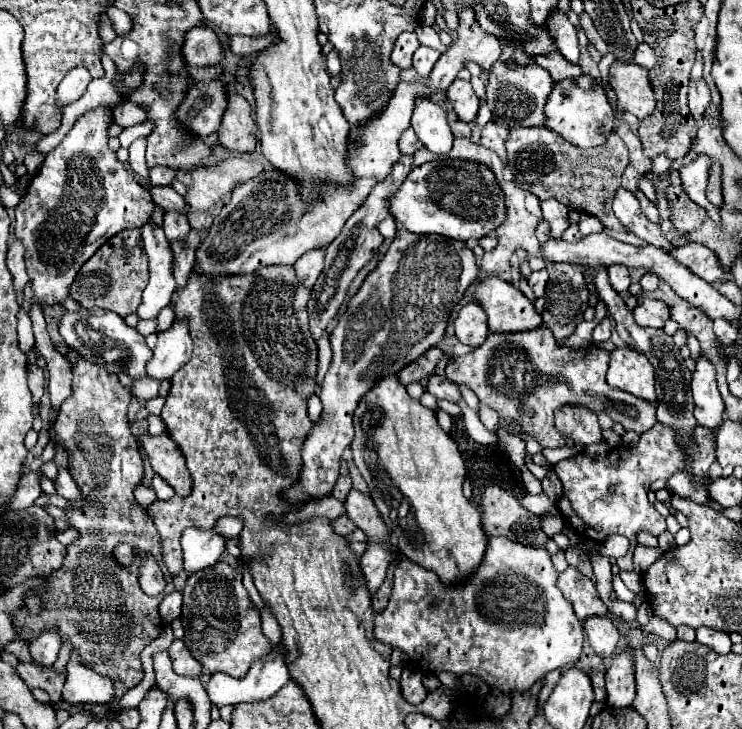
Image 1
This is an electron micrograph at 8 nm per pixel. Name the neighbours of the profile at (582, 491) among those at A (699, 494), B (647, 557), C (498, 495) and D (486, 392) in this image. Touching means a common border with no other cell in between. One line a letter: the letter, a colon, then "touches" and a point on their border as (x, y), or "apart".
A: touches (690, 473)
B: touches (632, 556)
C: apart
D: touches (649, 428)

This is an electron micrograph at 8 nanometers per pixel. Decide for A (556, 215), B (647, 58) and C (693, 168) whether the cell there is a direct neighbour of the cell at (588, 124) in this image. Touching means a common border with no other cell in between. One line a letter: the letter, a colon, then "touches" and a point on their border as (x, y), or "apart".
A: apart
B: apart
C: apart

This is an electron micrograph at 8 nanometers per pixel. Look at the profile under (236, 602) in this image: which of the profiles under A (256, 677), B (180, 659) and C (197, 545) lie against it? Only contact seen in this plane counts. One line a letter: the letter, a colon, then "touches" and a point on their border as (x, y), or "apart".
A: touches (246, 671)
B: touches (192, 655)
C: touches (204, 567)

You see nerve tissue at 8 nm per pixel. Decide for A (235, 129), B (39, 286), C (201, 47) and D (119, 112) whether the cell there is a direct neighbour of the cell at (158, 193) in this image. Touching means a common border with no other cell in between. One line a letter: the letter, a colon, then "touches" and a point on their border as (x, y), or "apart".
A: apart
B: touches (151, 197)
C: apart
D: apart

